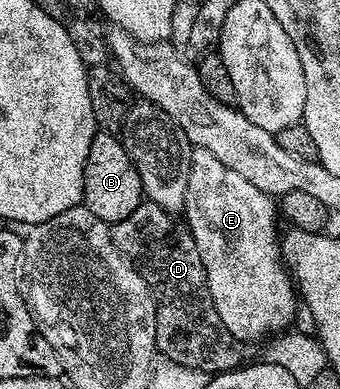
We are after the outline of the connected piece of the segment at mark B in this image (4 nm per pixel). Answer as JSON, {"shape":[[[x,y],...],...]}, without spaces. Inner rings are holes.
{"shape":[[[107,130],[96,131],[93,142],[89,146],[89,158],[85,162],[85,174],[83,175],[83,204],[97,214],[109,226],[114,226],[133,210],[137,210],[139,204],[144,203],[141,178],[125,150],[122,139],[118,135]]]}

